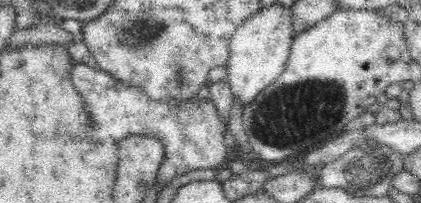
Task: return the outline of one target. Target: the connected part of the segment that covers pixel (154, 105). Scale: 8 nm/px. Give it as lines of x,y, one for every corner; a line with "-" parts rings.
74,61
74,70
72,70
72,85
80,93
86,105
92,127
94,127
94,140
104,143
112,139
114,143
120,143
124,138
142,136
156,137
164,145
164,158
162,164
157,170
157,180
155,183
159,186
166,186
176,176
192,172
197,168
221,168
226,165
230,159
231,151
224,144
224,136
228,129
228,121
218,115
212,100
200,100
198,96
190,101
174,101
165,99
164,101
152,101
138,87
126,84
113,78
109,73
95,68
90,68
86,64
79,64

